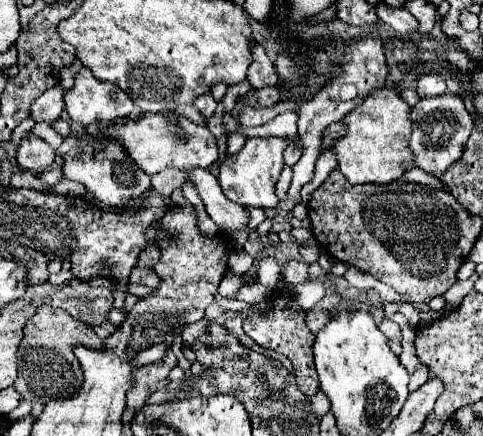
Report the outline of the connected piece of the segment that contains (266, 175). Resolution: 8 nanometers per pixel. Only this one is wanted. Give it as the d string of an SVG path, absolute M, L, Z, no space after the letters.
M250 138L246 146L234 154L228 156L220 168L218 182L222 186L224 196L228 200L248 208L248 206L258 206L258 208L278 208L278 198L274 194L274 186L280 178L280 172L284 168L282 154L286 150L286 140L284 138Z

